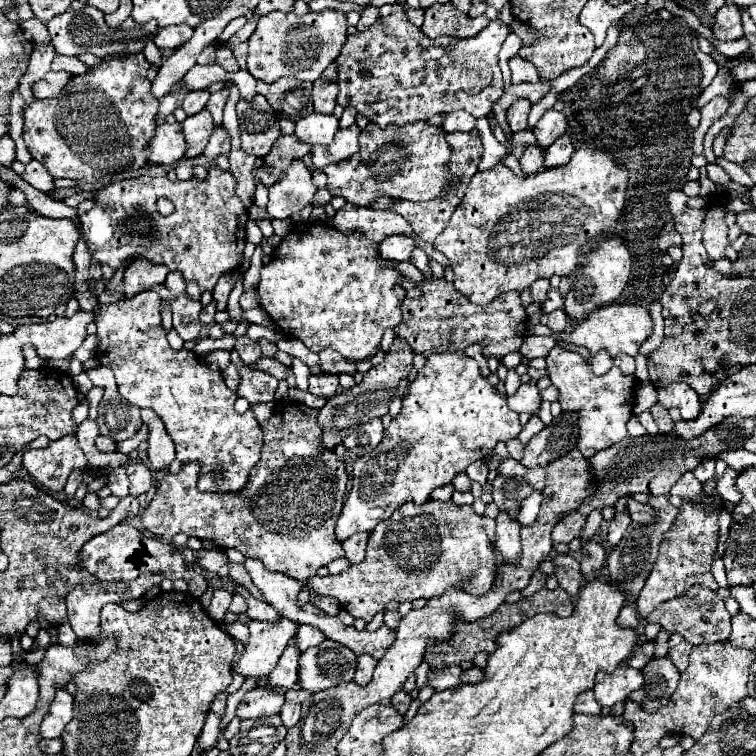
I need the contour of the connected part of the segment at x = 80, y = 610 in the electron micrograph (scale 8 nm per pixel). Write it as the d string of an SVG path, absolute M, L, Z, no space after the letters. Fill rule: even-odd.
M80 586L68 592L68 622L80 640L96 640L100 636L100 608L107 603L118 602L121 594L100 593L98 588Z

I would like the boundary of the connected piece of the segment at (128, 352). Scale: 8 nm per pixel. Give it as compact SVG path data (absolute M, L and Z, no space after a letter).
M144 290L136 294L130 300L122 300L110 306L98 304L96 296L92 292L78 292L76 300L80 302L80 308L88 312L90 308L100 308L94 322L98 324L98 360L102 366L110 368L116 374L116 384L120 390L120 396L128 400L130 404L138 408L152 408L164 422L168 434L172 436L176 444L176 458L182 464L188 462L200 462L200 476L198 476L198 488L202 492L238 492L248 482L250 470L260 460L262 450L262 430L260 424L254 418L254 412L248 410L244 414L238 414L234 410L234 402L238 398L236 392L232 392L222 372L210 370L206 364L196 360L198 356L190 350L172 350L166 332L160 322L160 296L154 290Z

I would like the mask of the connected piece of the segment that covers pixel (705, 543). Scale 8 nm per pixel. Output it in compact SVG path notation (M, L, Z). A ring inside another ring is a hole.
M684 500L672 528L664 534L660 542L660 556L654 562L654 568L638 596L636 610L642 618L648 618L656 606L662 602L684 594L692 584L702 584L710 590L718 590L710 568L716 554L716 540L718 540L718 512L710 510L702 502L688 502Z

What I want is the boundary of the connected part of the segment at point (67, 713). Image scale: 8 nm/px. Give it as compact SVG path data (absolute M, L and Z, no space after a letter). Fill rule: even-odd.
M56 688L56 696L50 704L50 710L40 724L40 734L44 738L60 738L66 724L72 720L72 704L74 698L64 688Z

